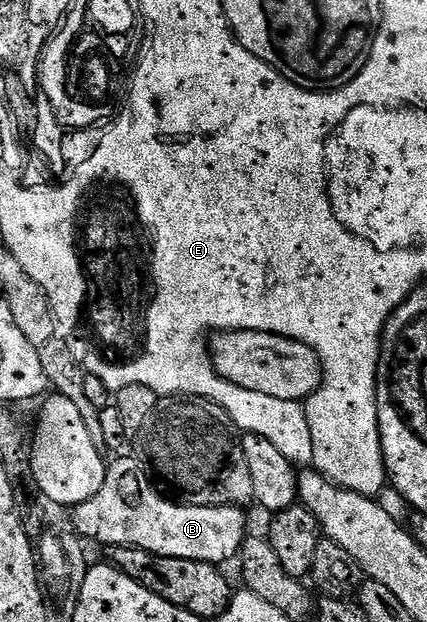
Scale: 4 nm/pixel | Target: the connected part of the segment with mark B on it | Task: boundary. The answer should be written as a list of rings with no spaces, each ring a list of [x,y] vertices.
[[[122,456],[119,460],[110,460],[106,469],[106,477],[104,482],[96,490],[96,494],[92,498],[88,498],[84,502],[73,505],[72,512],[74,512],[73,531],[78,536],[85,538],[87,541],[99,540],[105,546],[113,546],[116,544],[130,544],[134,548],[139,548],[145,552],[150,552],[154,556],[167,556],[168,558],[180,558],[181,560],[195,560],[196,562],[208,562],[209,564],[216,564],[219,566],[225,565],[225,560],[230,560],[239,555],[242,551],[242,542],[248,535],[246,529],[246,516],[241,507],[233,504],[225,504],[224,506],[192,506],[191,504],[180,504],[165,496],[154,487],[154,481],[150,478],[150,473],[145,467],[138,468],[138,460],[134,456]]]

